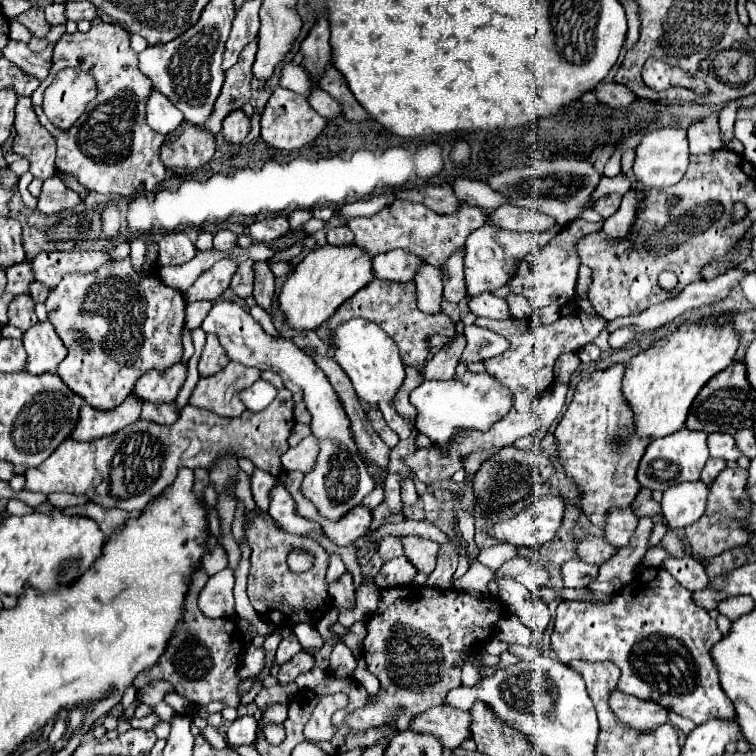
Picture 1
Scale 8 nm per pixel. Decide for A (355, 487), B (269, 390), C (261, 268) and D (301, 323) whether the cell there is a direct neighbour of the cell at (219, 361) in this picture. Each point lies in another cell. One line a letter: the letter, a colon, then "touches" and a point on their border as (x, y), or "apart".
A: touches (221, 345)
B: apart
C: apart
D: apart

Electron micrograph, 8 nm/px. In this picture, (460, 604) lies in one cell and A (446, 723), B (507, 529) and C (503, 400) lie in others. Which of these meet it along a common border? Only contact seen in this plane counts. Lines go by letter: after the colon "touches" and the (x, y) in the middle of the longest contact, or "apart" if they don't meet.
A: touches (422, 712)
B: apart
C: apart

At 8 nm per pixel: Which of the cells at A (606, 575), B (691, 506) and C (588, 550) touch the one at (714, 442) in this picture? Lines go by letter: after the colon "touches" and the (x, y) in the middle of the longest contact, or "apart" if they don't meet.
A: apart
B: apart
C: apart

